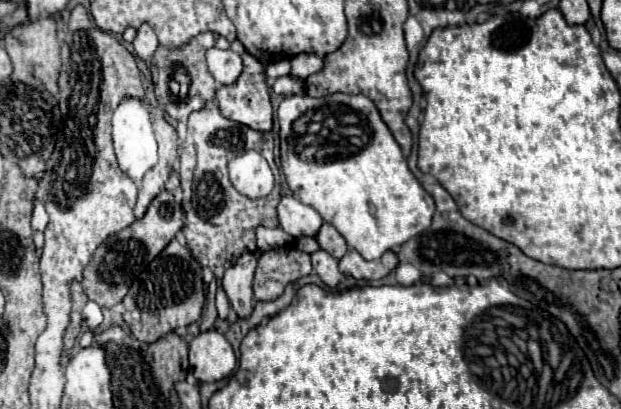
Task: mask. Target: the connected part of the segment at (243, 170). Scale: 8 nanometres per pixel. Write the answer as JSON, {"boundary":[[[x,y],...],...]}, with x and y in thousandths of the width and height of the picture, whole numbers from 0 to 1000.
{"boundary":[[[411,367],[372,386],[366,411],[372,450],[398,484],[424,484],[440,465],[440,421],[430,391]]]}

